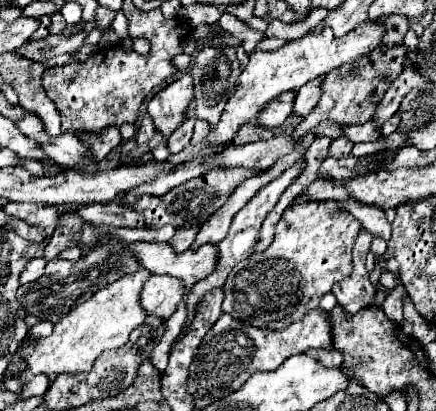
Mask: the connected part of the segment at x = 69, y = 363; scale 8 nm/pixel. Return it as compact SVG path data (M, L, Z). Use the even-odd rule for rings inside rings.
M137 270L135 274L127 274L119 278L117 282L105 286L101 292L95 292L87 302L73 308L67 316L63 316L55 328L53 334L47 338L25 338L17 354L23 358L27 368L21 372L23 380L31 380L37 374L45 376L57 376L57 374L77 374L77 372L89 372L95 364L95 358L111 348L119 348L129 342L129 334L143 324L147 312L141 308L139 294L149 278L149 270Z

